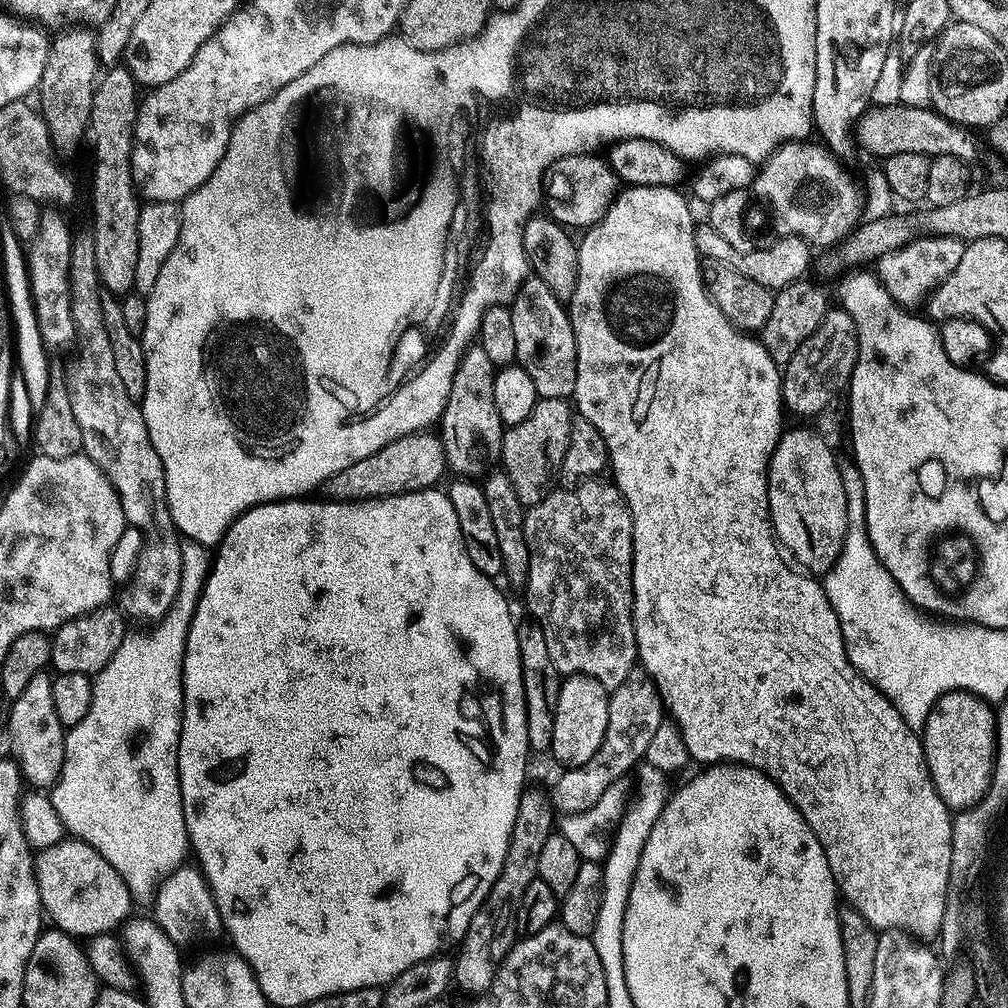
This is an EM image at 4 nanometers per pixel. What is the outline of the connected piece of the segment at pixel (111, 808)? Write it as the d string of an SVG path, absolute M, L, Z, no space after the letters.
M184 540L180 545L182 550L182 582L176 595L176 601L172 609L162 621L162 626L156 626L152 636L125 635L124 641L118 646L114 658L106 662L106 666L100 672L95 673L92 682L92 701L90 710L82 722L78 722L73 728L67 729L64 734L64 765L60 771L60 778L52 785L50 797L58 818L64 823L65 829L75 839L84 840L94 848L125 880L126 886L132 892L135 903L153 903L156 889L171 874L175 868L185 863L184 855L189 855L188 831L184 825L184 807L182 806L182 790L180 789L180 771L178 770L178 742L180 741L180 723L184 717L184 647L188 641L188 631L192 625L192 616L196 612L196 603L200 601L200 592L208 581L210 571L210 552L205 545L195 544L193 540Z

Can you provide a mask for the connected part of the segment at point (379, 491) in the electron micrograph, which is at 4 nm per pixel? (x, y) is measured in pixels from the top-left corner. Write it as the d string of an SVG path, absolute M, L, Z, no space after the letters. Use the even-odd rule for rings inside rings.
M432 430L411 432L386 446L382 446L382 450L346 466L346 470L334 474L328 480L326 491L329 493L327 492L327 495L331 499L339 501L379 500L382 496L401 496L403 492L421 492L424 488L437 487L441 483L439 480L443 478L444 472L446 473L448 468L448 455L444 452L443 439L437 433L435 436L434 433L435 431Z

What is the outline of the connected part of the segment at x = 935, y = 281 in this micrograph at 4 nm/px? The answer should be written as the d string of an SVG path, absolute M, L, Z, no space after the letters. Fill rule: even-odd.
M927 234L917 235L898 249L879 257L879 280L884 283L884 288L892 295L893 300L901 306L913 306L937 288L950 274L954 274L954 266L962 262L965 241L952 236L939 236Z

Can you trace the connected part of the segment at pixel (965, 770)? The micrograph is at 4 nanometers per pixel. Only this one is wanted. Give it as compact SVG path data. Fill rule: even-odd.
M967 691L944 694L924 724L924 757L934 786L949 809L969 809L986 795L996 754L996 721L993 711L984 711L984 700Z

